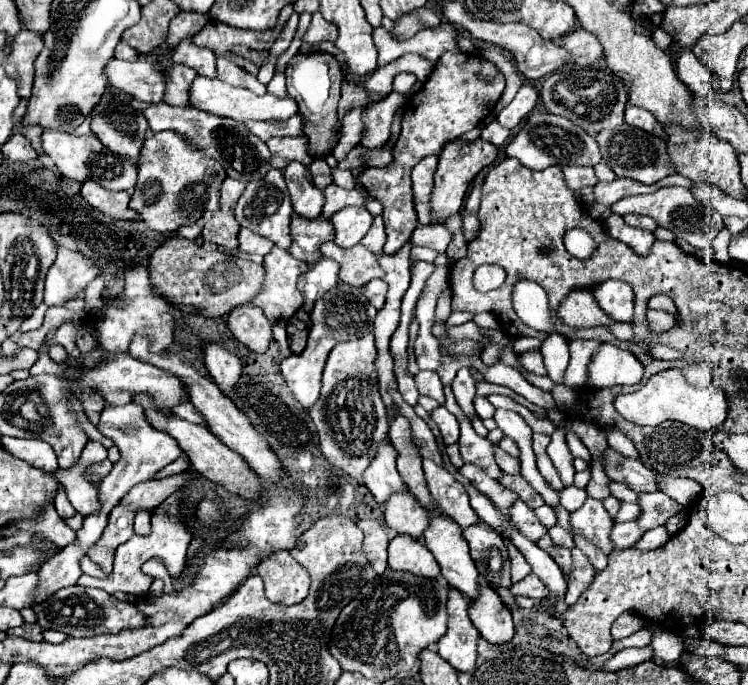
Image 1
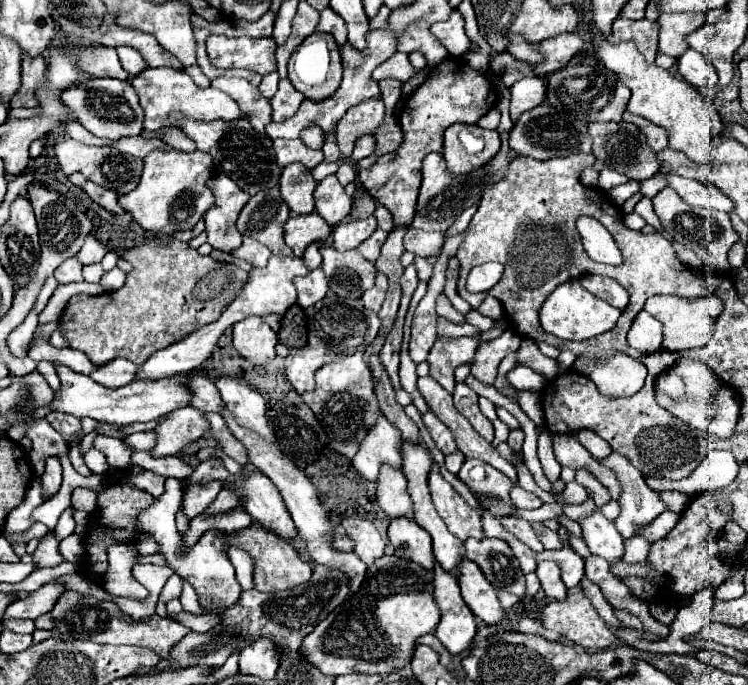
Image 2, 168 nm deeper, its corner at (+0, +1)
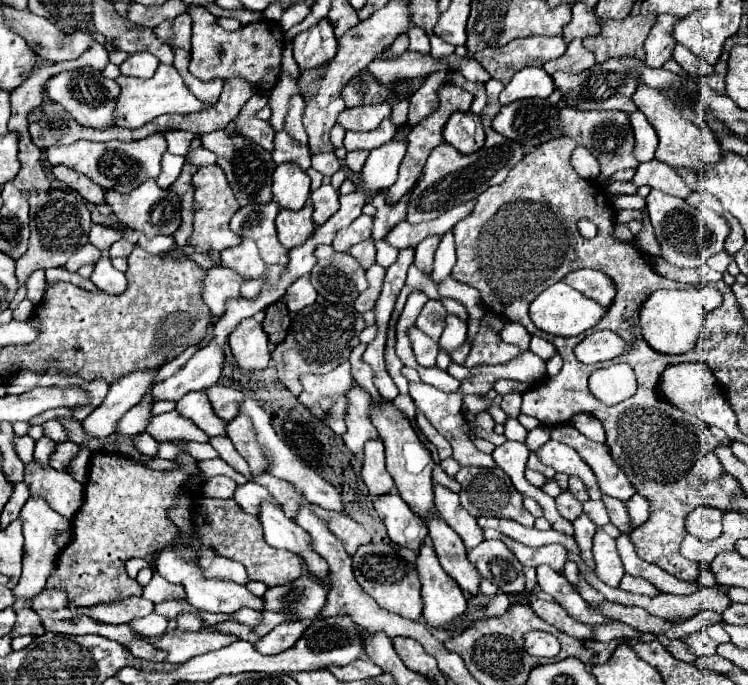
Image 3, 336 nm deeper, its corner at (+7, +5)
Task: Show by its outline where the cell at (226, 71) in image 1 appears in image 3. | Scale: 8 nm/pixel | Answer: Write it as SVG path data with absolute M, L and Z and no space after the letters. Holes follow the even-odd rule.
M253 95L245 105L243 109L239 111L237 119L235 119L235 127L239 129L241 135L253 139L255 143L259 143L263 149L267 151L273 151L273 127L263 121L263 119L257 119L257 111L263 109L267 105L267 97L261 97L261 95Z

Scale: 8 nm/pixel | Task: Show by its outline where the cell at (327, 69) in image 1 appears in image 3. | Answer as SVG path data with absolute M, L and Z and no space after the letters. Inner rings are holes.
M327 19L319 21L315 27L299 33L293 39L293 57L301 73L327 65L335 57L335 53L337 39Z

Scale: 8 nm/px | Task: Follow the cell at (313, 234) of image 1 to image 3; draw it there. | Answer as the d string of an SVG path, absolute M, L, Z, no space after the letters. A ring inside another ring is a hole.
M307 203L299 211L291 211L291 209L279 211L277 235L279 235L279 243L285 249L293 249L297 245L303 245L311 237L311 233L315 231L315 223L311 219L311 213L313 213L311 203Z

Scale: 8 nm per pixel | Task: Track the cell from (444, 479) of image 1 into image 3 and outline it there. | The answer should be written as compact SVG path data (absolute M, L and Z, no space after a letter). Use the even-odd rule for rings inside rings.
M435 485L435 509L439 511L441 519L461 537L467 549L477 547L483 541L483 531L479 529L477 519L461 507L457 493L443 485Z

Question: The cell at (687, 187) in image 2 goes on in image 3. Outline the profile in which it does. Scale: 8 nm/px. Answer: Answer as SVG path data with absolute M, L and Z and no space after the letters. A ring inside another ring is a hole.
M657 159L649 161L649 163L641 163L635 171L635 177L631 181L633 185L649 185L653 189L659 189L667 195L673 195L673 197L681 197L681 199L687 199L693 191L687 187L687 183L667 165L667 163L661 163Z

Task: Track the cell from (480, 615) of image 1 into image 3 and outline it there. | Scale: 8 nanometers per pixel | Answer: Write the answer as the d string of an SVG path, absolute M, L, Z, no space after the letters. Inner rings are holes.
M437 515L429 519L427 527L441 567L457 581L461 591L469 595L477 595L481 577L475 565L471 565L471 561L467 559L467 553L465 553L467 549L463 541L459 541L459 537L451 531L451 527L447 527Z

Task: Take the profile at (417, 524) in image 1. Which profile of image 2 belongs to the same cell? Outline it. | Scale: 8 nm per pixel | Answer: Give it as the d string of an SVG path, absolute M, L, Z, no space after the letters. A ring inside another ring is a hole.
M382 465L376 487L376 501L388 517L412 517L412 501L406 489L406 477L392 465Z

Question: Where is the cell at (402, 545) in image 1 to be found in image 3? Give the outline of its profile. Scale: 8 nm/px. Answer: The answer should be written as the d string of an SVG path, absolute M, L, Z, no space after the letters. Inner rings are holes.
M383 495L373 501L377 515L387 527L387 535L399 547L407 547L419 553L423 539L427 537L427 525L417 517L399 495Z

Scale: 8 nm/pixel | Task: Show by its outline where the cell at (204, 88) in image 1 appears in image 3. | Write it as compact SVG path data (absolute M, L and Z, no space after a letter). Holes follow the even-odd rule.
M161 63L155 71L155 75L151 79L139 79L139 77L125 77L121 75L119 79L115 79L121 87L121 95L117 97L117 111L121 115L121 119L117 121L117 125L121 127L129 127L129 129L137 129L149 121L153 121L159 115L167 115L167 113L177 113L177 115L189 115L195 111L205 111L211 107L211 103L207 101L199 101L183 83L183 77L179 75L179 71L173 65L165 65Z

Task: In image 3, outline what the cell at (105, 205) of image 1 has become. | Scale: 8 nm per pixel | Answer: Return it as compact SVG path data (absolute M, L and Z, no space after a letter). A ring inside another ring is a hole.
M57 165L53 167L53 175L63 181L67 187L75 189L83 199L87 199L89 203L105 203L105 189L99 187L97 183L93 183L91 179L87 179L85 175L65 167L65 165Z

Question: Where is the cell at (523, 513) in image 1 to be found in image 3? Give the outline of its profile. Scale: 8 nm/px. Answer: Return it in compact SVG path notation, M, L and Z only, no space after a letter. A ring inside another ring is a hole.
M479 517L477 523L481 527L491 527L527 547L543 547L543 545L549 545L549 543L560 543L568 551L579 553L578 545L571 536L564 535L555 531L555 529L549 529L549 531L539 531L539 529L527 529L511 519L495 519L495 517Z

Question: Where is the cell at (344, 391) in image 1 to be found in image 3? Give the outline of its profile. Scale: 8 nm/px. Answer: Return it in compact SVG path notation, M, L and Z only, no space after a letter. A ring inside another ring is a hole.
M349 361L341 363L329 373L311 375L305 373L301 379L303 393L299 401L317 417L321 419L333 433L343 435L345 427L345 413L347 413L347 397L345 393L353 385L351 365Z

